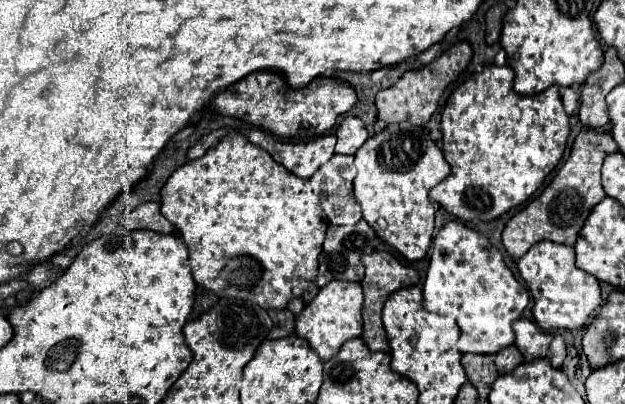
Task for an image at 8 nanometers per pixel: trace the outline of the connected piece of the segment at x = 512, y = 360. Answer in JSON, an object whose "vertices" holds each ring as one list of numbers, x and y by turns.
{"vertices":[[508,346,508,348,500,350,494,360,496,360,496,368,500,370,500,374,508,374,510,370,514,370,518,364,524,362,524,358,516,346]]}

